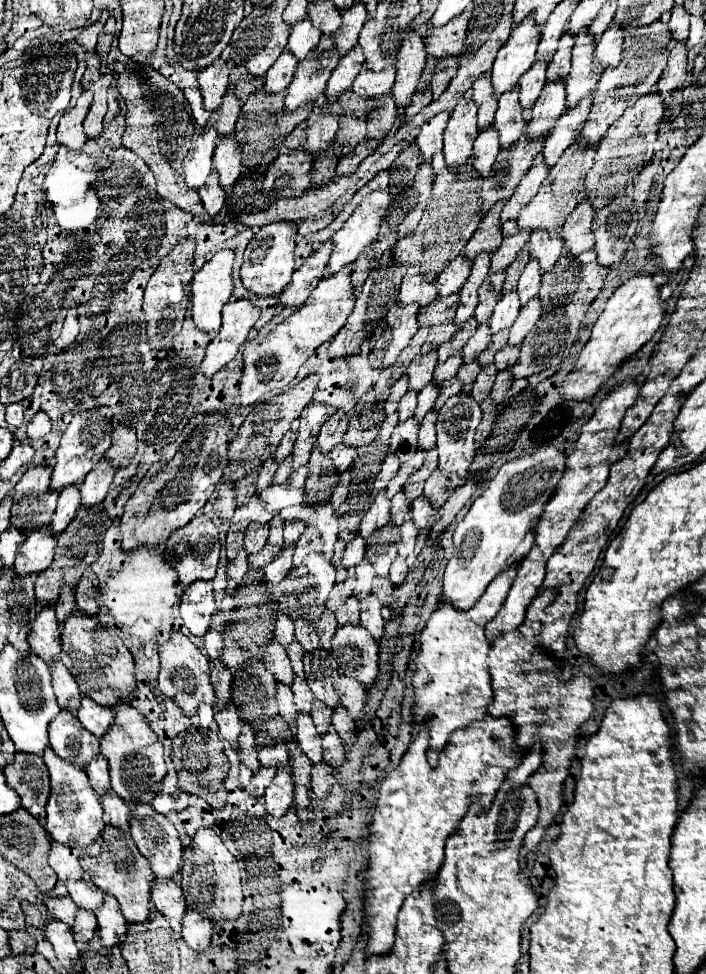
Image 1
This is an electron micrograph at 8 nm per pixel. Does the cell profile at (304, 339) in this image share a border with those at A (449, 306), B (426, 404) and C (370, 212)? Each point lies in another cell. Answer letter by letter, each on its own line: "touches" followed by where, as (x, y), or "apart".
A: apart
B: apart
C: touches (340, 269)

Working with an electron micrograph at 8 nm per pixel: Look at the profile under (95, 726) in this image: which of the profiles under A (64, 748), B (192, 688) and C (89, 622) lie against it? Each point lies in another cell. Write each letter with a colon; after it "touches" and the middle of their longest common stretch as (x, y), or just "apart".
A: touches (85, 727)
B: apart
C: touches (97, 702)

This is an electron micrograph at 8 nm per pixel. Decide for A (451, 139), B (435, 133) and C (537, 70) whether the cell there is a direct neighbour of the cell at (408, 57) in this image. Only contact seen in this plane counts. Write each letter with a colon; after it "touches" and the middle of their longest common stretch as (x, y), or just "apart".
A: apart
B: apart
C: apart

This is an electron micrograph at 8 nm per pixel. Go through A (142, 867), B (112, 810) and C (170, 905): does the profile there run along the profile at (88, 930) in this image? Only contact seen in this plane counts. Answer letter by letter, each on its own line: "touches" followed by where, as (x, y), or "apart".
A: apart
B: apart
C: apart

